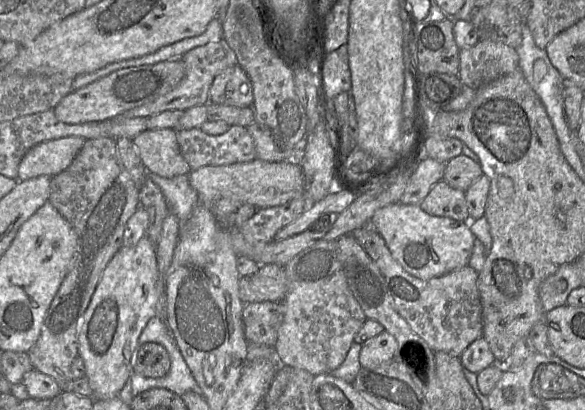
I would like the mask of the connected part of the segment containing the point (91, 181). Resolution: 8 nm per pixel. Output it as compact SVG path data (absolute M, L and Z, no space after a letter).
M102 137L85 140L71 165L51 178L48 201L72 226L76 248L40 335L27 353L34 369L51 376L61 392L67 392L73 389L71 363L78 356L81 320L106 266L123 246L126 223L140 207L140 190L119 157L117 140Z

